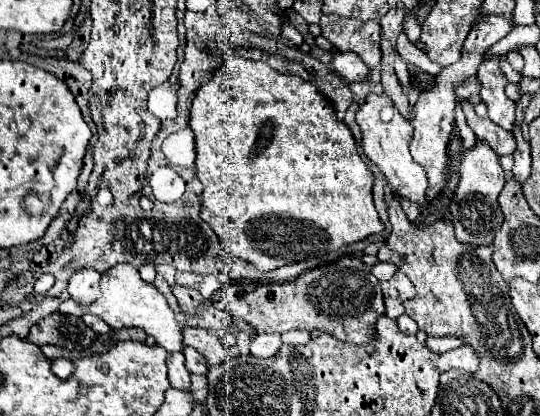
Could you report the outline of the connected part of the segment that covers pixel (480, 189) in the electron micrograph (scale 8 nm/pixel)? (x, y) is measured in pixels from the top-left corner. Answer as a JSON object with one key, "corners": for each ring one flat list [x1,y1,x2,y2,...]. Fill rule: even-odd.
{"corners":[[477,142,475,148,463,152,459,172,461,172,461,180,455,190,455,196,451,198,451,206,449,206,453,214,455,236,461,244,489,246,493,244,493,238,503,222,503,214,501,214,501,206,497,198,501,194,501,188,507,176,499,164,499,156,487,144]]}

